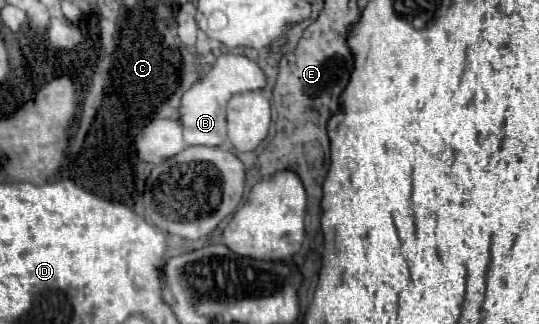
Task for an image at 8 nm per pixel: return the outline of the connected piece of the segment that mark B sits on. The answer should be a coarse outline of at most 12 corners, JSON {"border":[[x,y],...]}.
{"border":[[224,53],[182,95],[186,145],[226,143],[230,97],[262,91],[262,67]]}

